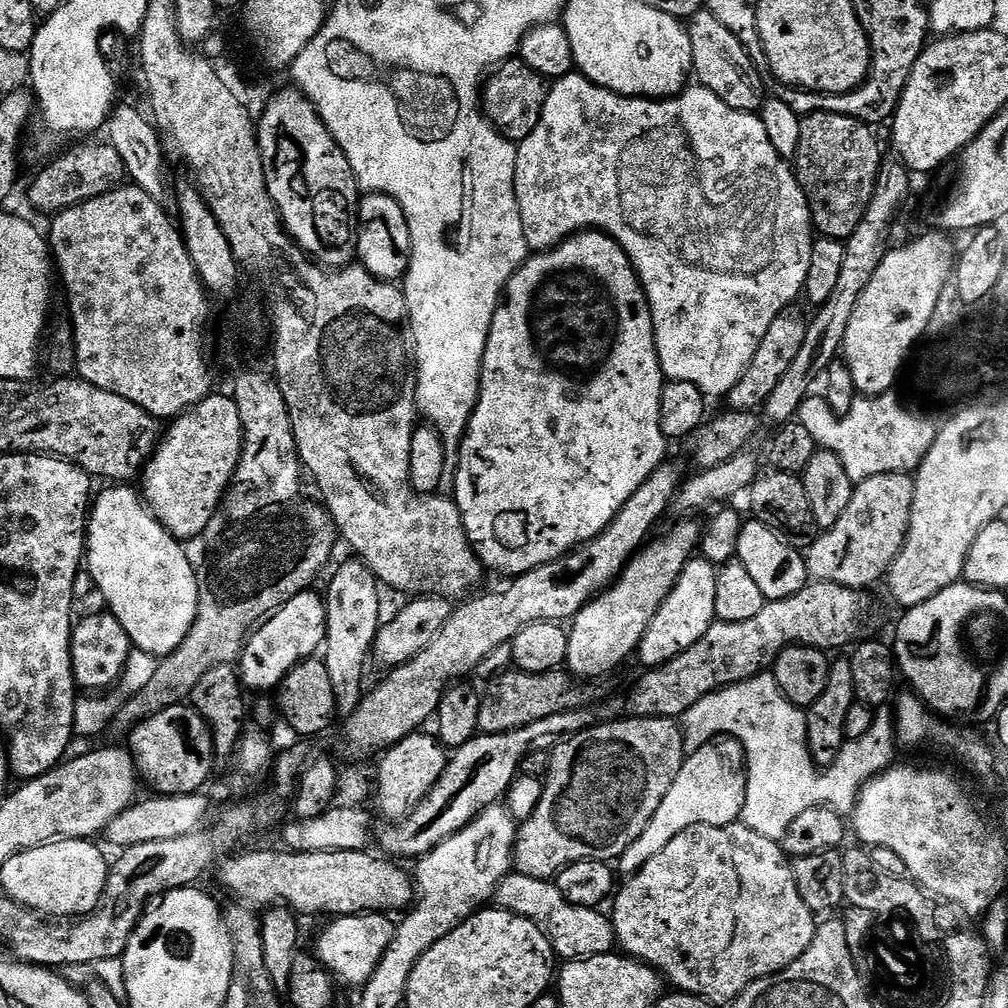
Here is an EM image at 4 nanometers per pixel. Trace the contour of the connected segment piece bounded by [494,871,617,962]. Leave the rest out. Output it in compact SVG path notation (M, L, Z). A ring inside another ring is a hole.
M513 871L496 887L495 903L515 916L534 922L548 936L552 950L561 961L585 960L591 956L609 955L617 947L616 931L603 911L586 906L574 906L552 880L530 878Z

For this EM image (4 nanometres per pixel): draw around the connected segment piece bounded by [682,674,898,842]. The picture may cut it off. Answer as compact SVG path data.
M761 674L743 680L737 684L731 684L725 688L719 688L716 692L706 694L682 717L684 730L684 747L688 750L701 748L705 742L715 741L717 738L731 738L737 745L741 744L743 755L746 757L746 771L748 785L746 786L746 802L740 815L740 820L750 830L762 834L766 838L780 842L787 836L794 818L811 808L835 808L841 813L851 813L856 807L856 799L860 796L860 789L872 779L879 776L886 769L893 767L897 759L896 748L896 722L891 707L881 706L875 709L876 717L866 734L857 740L849 740L840 749L838 758L830 767L821 770L812 761L812 755L808 749L808 718L805 709L791 704L784 692L778 686L775 676Z

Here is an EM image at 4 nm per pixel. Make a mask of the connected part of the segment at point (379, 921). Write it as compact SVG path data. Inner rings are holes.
M366 912L363 916L338 916L320 936L314 949L315 955L341 984L363 986L374 974L382 954L390 946L392 936L396 933L396 924L387 915L378 912Z

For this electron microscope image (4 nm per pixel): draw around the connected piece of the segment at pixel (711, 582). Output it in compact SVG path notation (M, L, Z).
M693 558L689 560L674 590L664 599L664 604L654 614L646 634L642 638L638 649L638 657L644 663L645 669L657 668L666 662L670 662L678 654L690 650L706 630L716 620L714 610L714 586L716 585L717 565L711 564L709 560L703 558Z

